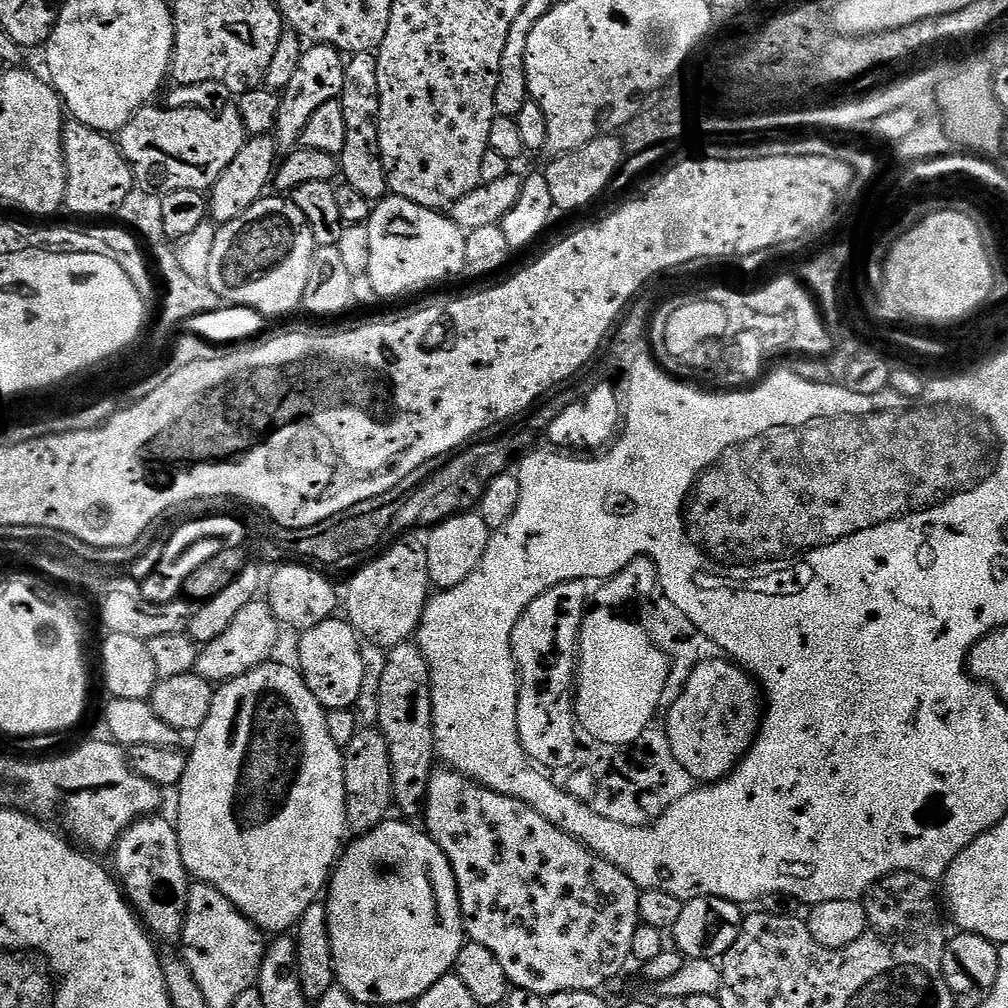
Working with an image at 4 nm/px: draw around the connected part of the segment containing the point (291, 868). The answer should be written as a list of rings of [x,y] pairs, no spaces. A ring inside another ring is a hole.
[[[275,662],[260,664],[257,668],[215,689],[210,714],[204,725],[195,733],[196,745],[193,746],[192,752],[190,751],[186,774],[180,779],[178,785],[180,801],[176,804],[174,823],[182,850],[182,862],[186,866],[189,877],[205,884],[212,884],[218,890],[222,890],[222,894],[226,894],[226,898],[234,902],[237,910],[247,920],[252,921],[265,933],[272,932],[268,934],[282,934],[287,930],[295,929],[304,911],[325,895],[330,877],[341,855],[342,845],[345,843],[344,832],[346,833],[348,828],[348,803],[344,785],[344,753],[341,745],[336,744],[334,738],[331,737],[329,717],[324,705],[318,702],[318,698],[314,698],[310,686],[306,686],[304,675],[300,673],[299,667],[291,668]]]

